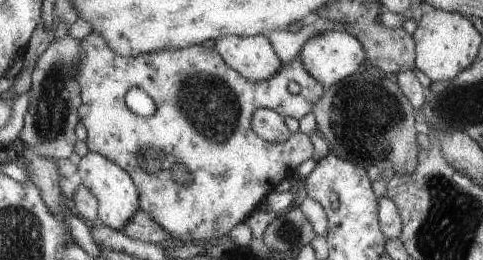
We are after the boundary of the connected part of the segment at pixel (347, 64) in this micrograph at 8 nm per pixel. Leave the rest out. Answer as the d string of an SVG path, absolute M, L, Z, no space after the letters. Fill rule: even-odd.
M324 31L310 38L300 50L302 62L306 65L310 74L327 88L345 80L355 74L365 60L368 60L366 49L358 37L352 36L347 31Z

